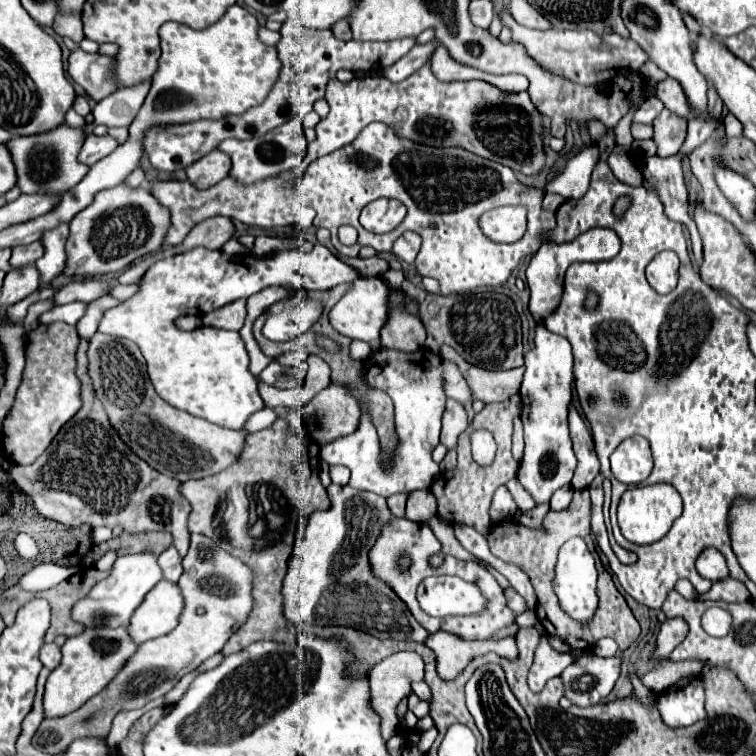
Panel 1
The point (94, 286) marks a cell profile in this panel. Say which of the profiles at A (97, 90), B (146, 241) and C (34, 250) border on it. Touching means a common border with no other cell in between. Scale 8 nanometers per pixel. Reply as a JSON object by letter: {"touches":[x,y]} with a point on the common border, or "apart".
{"A":"apart","B":{"touches":[87,277]},"C":"apart"}

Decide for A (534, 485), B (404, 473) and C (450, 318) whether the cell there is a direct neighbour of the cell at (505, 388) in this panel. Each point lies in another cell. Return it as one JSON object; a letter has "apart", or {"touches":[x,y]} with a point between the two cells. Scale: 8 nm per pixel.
{"A":{"touches":[522,379]},"B":{"touches":[459,371]},"C":{"touches":[476,365]}}

